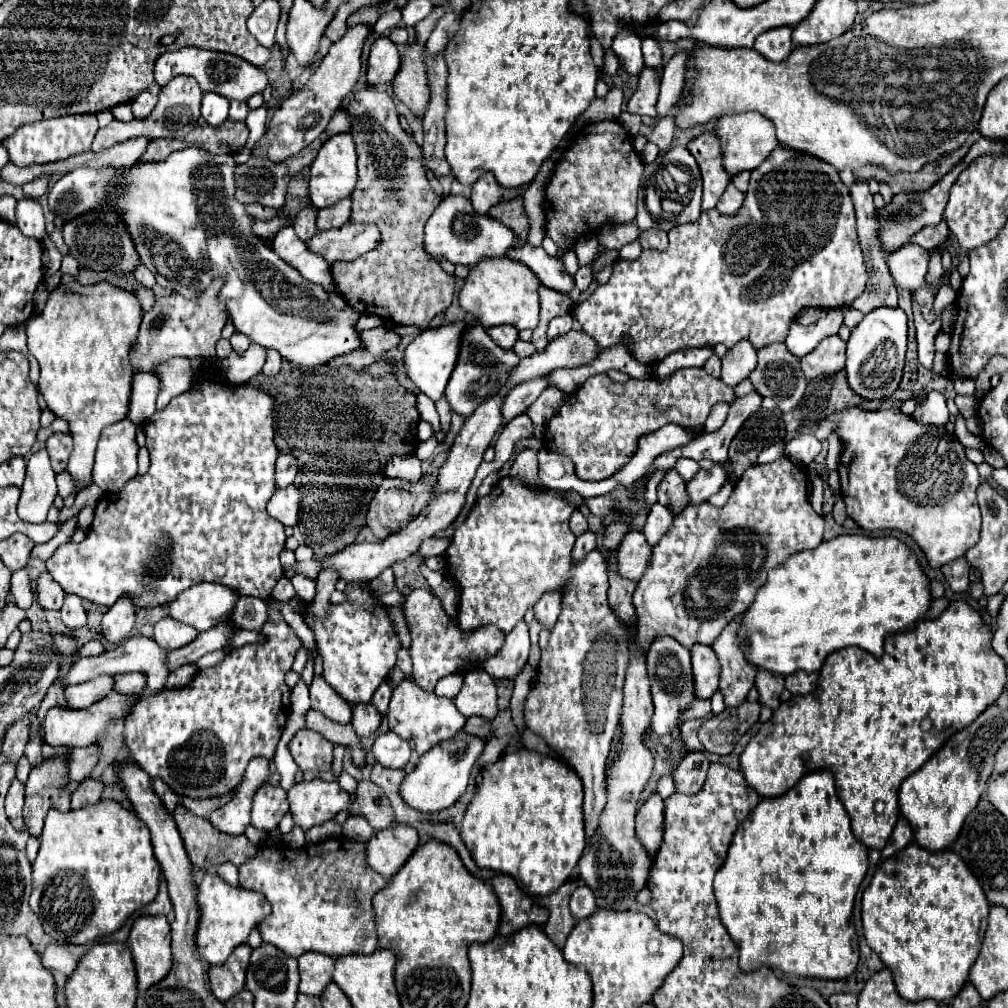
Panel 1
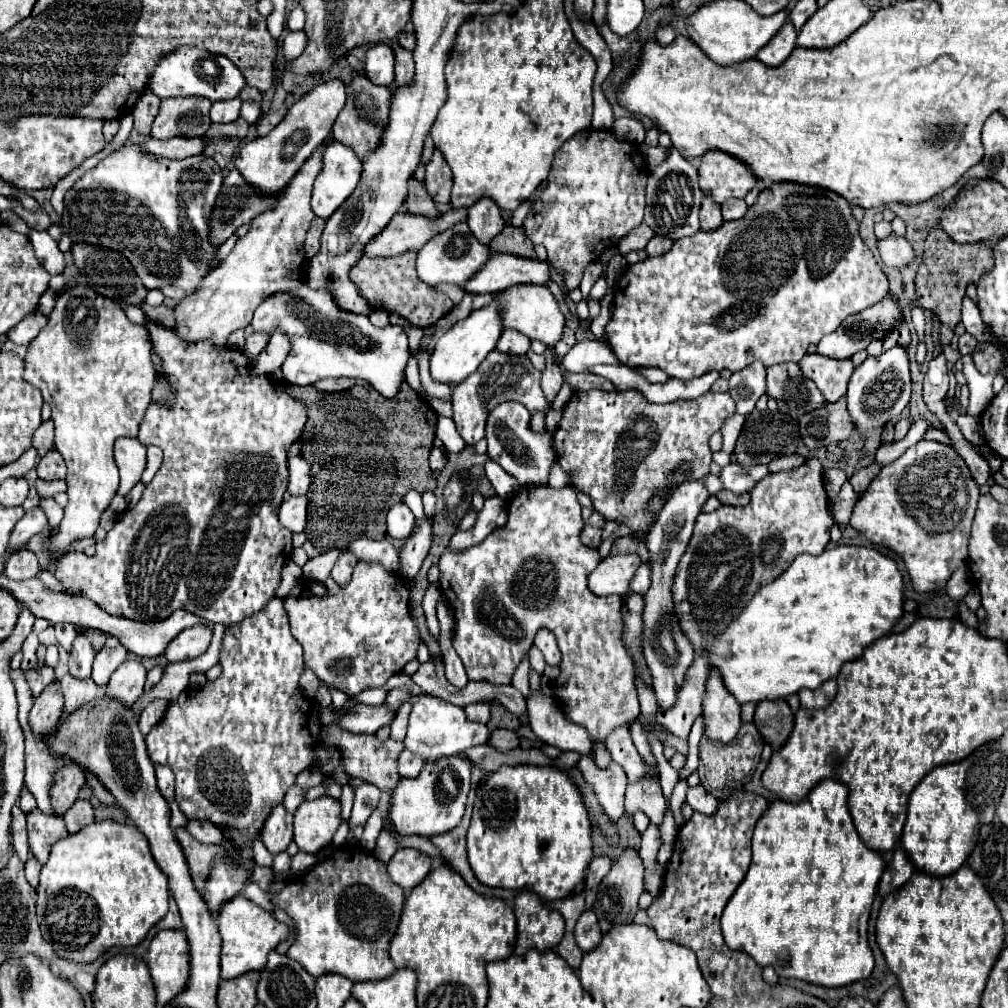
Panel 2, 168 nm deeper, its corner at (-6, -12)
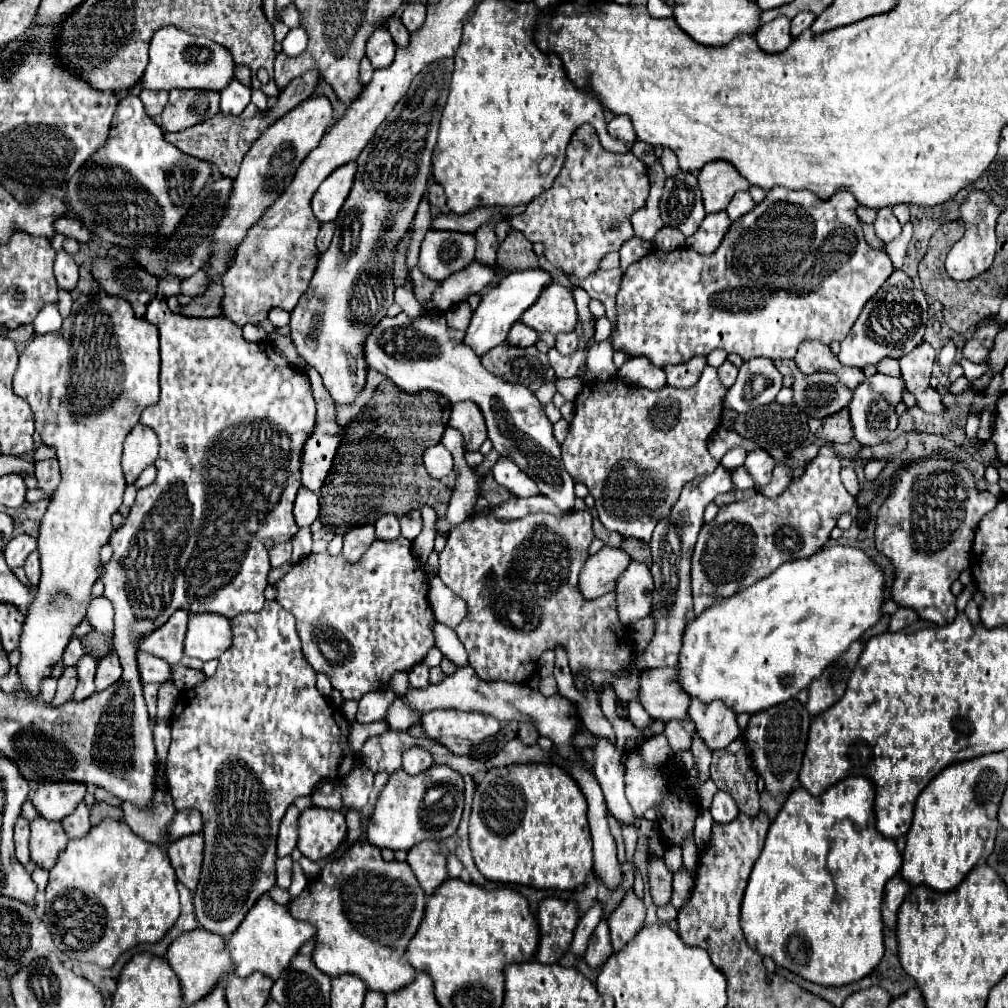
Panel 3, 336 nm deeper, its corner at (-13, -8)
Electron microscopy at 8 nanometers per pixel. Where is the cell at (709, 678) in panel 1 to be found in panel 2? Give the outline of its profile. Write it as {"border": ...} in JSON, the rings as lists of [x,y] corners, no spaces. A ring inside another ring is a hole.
{"border":[[[696,654],[690,670],[686,672],[684,684],[678,690],[674,708],[670,708],[666,712],[658,710],[658,722],[662,726],[666,726],[672,734],[676,734],[680,738],[688,738],[692,722],[702,712],[702,694],[706,694],[706,678],[708,678],[706,656]]]}

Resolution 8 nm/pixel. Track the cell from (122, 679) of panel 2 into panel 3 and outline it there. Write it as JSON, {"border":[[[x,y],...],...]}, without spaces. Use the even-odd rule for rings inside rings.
{"border":[[[139,652],[137,654],[137,662],[139,662],[139,674],[141,674],[141,682],[165,682],[169,680],[169,664],[163,658],[155,658],[153,654],[147,652]]]}

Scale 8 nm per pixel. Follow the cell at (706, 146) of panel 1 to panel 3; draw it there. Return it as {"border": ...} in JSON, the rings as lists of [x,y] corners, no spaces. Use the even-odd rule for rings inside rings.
{"border":[[[725,212],[707,214],[701,228],[693,236],[687,238],[685,246],[695,250],[697,254],[711,254],[721,244],[721,240],[727,234],[729,226],[731,226],[731,220]]]}

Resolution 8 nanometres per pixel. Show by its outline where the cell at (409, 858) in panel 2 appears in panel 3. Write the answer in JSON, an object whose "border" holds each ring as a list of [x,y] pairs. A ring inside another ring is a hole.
{"border":[[[421,842],[409,850],[407,864],[415,872],[421,888],[427,896],[431,896],[441,882],[449,878],[447,874],[447,854],[441,852],[437,842]]]}

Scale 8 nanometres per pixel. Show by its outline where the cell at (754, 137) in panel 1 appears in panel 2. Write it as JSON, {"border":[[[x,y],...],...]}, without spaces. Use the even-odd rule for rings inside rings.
{"border":[[[708,150],[702,156],[702,164],[698,168],[700,188],[710,192],[716,202],[726,202],[728,198],[744,198],[758,182],[738,158],[730,158],[730,154],[722,154],[722,150]]]}

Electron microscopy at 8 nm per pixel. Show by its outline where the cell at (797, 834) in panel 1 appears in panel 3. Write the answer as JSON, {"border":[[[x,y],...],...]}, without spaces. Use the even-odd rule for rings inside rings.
{"border":[[[847,776],[841,782],[837,782],[835,786],[831,786],[829,790],[825,790],[823,796],[811,796],[805,788],[795,788],[789,794],[787,802],[783,804],[777,818],[769,826],[769,832],[767,832],[767,838],[765,838],[765,848],[763,848],[761,856],[757,858],[757,862],[753,866],[753,872],[749,876],[749,884],[747,884],[747,890],[745,890],[745,896],[743,896],[741,928],[745,932],[745,940],[749,942],[749,946],[753,950],[757,950],[761,956],[773,958],[773,962],[777,966],[783,966],[783,968],[799,974],[801,978],[805,978],[809,982],[815,982],[815,984],[821,984],[821,986],[845,986],[845,984],[851,984],[855,980],[861,980],[883,958],[881,898],[883,898],[885,882],[889,882],[889,878],[893,878],[893,874],[897,874],[899,868],[901,868],[901,854],[897,850],[895,840],[885,838],[885,836],[879,834],[879,830],[875,830],[877,826],[875,826],[873,800],[875,800],[875,786],[873,786],[873,782],[869,778],[863,778],[863,776]]]}

